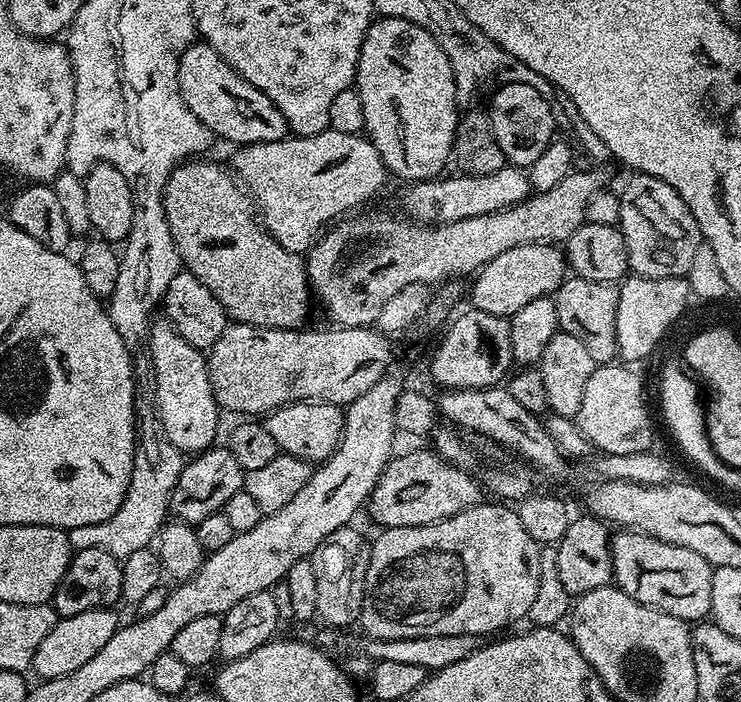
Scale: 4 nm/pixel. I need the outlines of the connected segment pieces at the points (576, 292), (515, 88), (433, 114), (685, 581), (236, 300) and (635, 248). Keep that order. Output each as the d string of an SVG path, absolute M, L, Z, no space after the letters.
M575 274L569 275L560 283L554 293L556 313L560 323L559 331L574 334L590 358L594 358L597 366L611 364L617 359L616 347L616 319L618 318L619 287L610 282L590 282L586 278Z
M501 83L499 87L492 96L492 105L486 108L494 138L498 146L502 146L502 154L509 165L530 166L538 162L542 150L546 150L546 146L550 146L557 135L553 108L548 105L546 98L542 98L542 94L538 94L538 90L534 90L534 86Z
M389 16L373 19L362 42L354 87L362 98L362 110L366 113L364 132L378 150L389 173L393 177L401 176L404 182L437 179L445 171L443 168L452 160L458 105L450 58L446 58L436 39L422 26L409 20Z
M620 530L612 536L615 587L630 594L630 598L679 620L700 622L711 613L713 571L712 564L706 562L702 554L694 554L694 550L686 550L686 546L674 546L635 530Z
M192 158L187 162L181 162L173 168L172 173L168 176L168 181L164 187L164 213L166 222L170 226L170 234L174 234L174 246L178 246L181 265L187 271L194 274L222 302L224 313L228 315L229 321L238 324L253 324L259 328L300 328L303 320L308 316L308 303L313 303L314 293L308 283L308 266L303 255L286 250L278 246L278 242L258 223L258 209L249 193L238 183L237 177L233 175L227 167L223 168L220 164L208 160L212 158Z
M632 174L628 185L619 189L620 219L618 227L626 242L628 267L635 275L646 278L687 277L690 262L698 254L702 237L694 214L678 198L678 194L666 182L653 176Z

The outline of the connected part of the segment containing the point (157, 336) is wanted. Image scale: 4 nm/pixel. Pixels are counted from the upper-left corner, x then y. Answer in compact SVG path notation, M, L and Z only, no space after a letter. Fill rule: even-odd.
M164 318L157 319L149 330L146 351L152 357L154 399L165 440L185 454L199 454L213 447L217 443L216 431L220 428L222 409L210 386L207 355L190 346L190 342L186 342Z

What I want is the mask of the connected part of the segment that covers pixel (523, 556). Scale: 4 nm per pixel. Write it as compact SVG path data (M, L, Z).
M481 502L454 514L450 518L440 521L439 524L423 524L422 526L402 526L401 528L385 528L379 534L377 540L371 541L372 553L370 554L370 566L366 570L366 582L364 583L364 605L360 611L359 627L364 627L367 634L373 640L397 640L398 638L418 638L426 634L474 634L475 636L487 637L487 632L500 634L507 624L515 620L524 620L528 615L530 606L538 594L539 568L541 545L537 544L526 529L522 527L522 518L515 507L504 502Z

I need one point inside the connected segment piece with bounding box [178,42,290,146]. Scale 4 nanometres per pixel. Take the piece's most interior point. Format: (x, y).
(219, 97)

